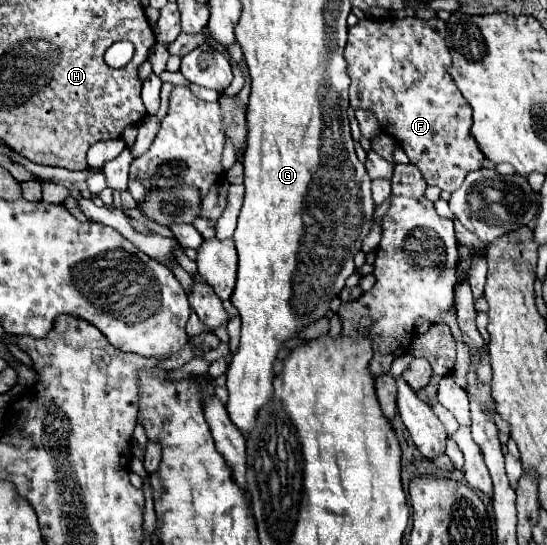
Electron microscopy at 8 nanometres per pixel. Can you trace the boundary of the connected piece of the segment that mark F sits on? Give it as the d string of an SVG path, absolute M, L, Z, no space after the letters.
M387 18L387 20L361 20L357 26L349 28L349 38L345 46L345 58L351 76L351 108L371 110L377 120L385 120L385 132L399 144L403 144L409 160L421 170L427 184L439 186L441 190L457 190L465 176L481 168L483 154L471 136L471 106L465 102L459 88L449 76L449 48L445 44L447 26L441 18L421 20L421 18Z

